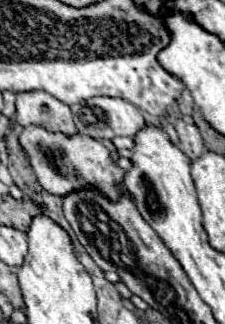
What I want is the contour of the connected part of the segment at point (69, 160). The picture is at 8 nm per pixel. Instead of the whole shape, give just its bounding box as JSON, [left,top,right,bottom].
[19,125,129,201]

